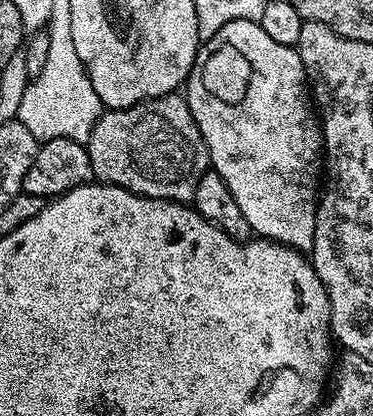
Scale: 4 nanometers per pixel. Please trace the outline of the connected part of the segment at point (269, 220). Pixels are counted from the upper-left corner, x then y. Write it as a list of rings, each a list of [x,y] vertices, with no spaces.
[[[234,20],[221,26],[221,30],[217,30],[217,34],[210,36],[209,42],[204,43],[196,51],[195,64],[191,67],[189,77],[190,88],[191,113],[205,138],[210,167],[217,174],[221,174],[225,186],[229,186],[229,194],[233,194],[237,207],[241,209],[241,214],[245,214],[245,222],[249,222],[252,233],[264,240],[276,240],[278,244],[287,244],[290,248],[296,248],[298,252],[310,253],[315,233],[315,212],[319,208],[318,199],[321,195],[321,169],[325,164],[325,149],[323,147],[323,126],[313,107],[313,96],[307,85],[307,71],[303,69],[298,47],[282,44],[269,38],[269,34],[265,34],[265,30],[261,30],[258,20]]]

